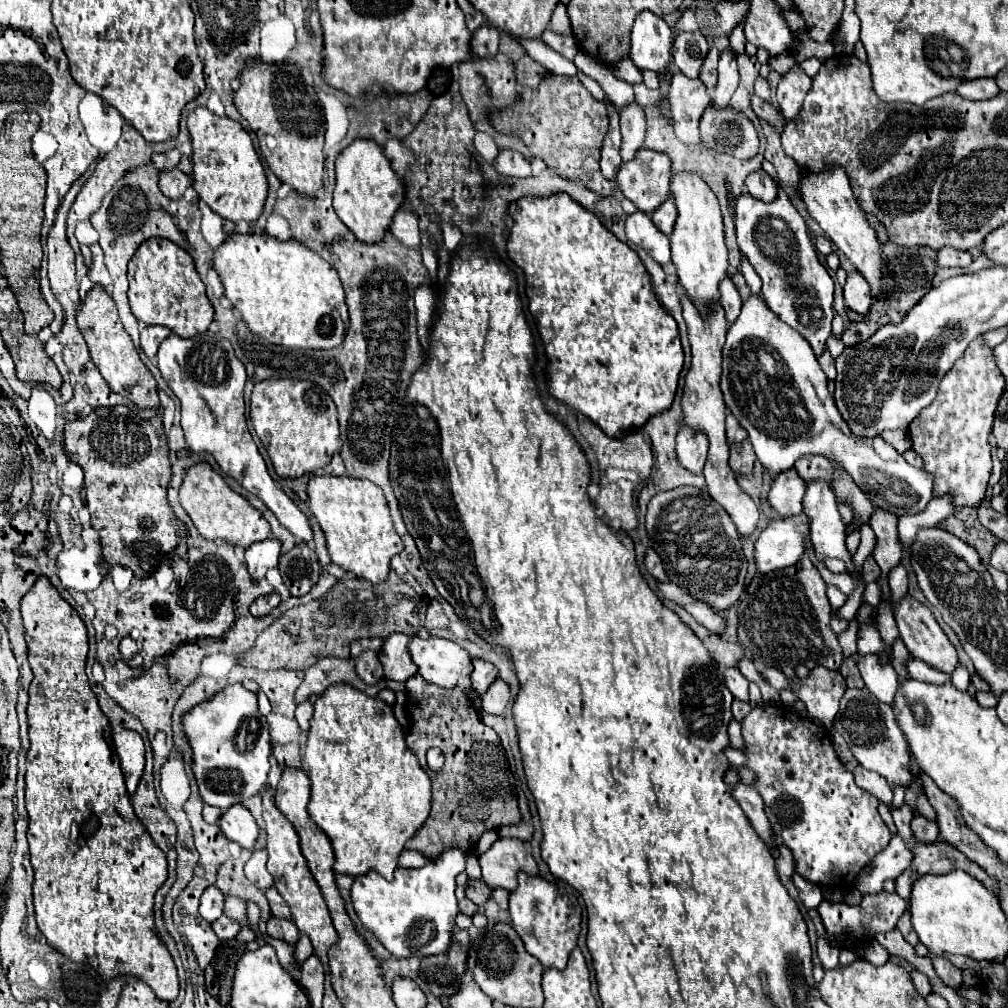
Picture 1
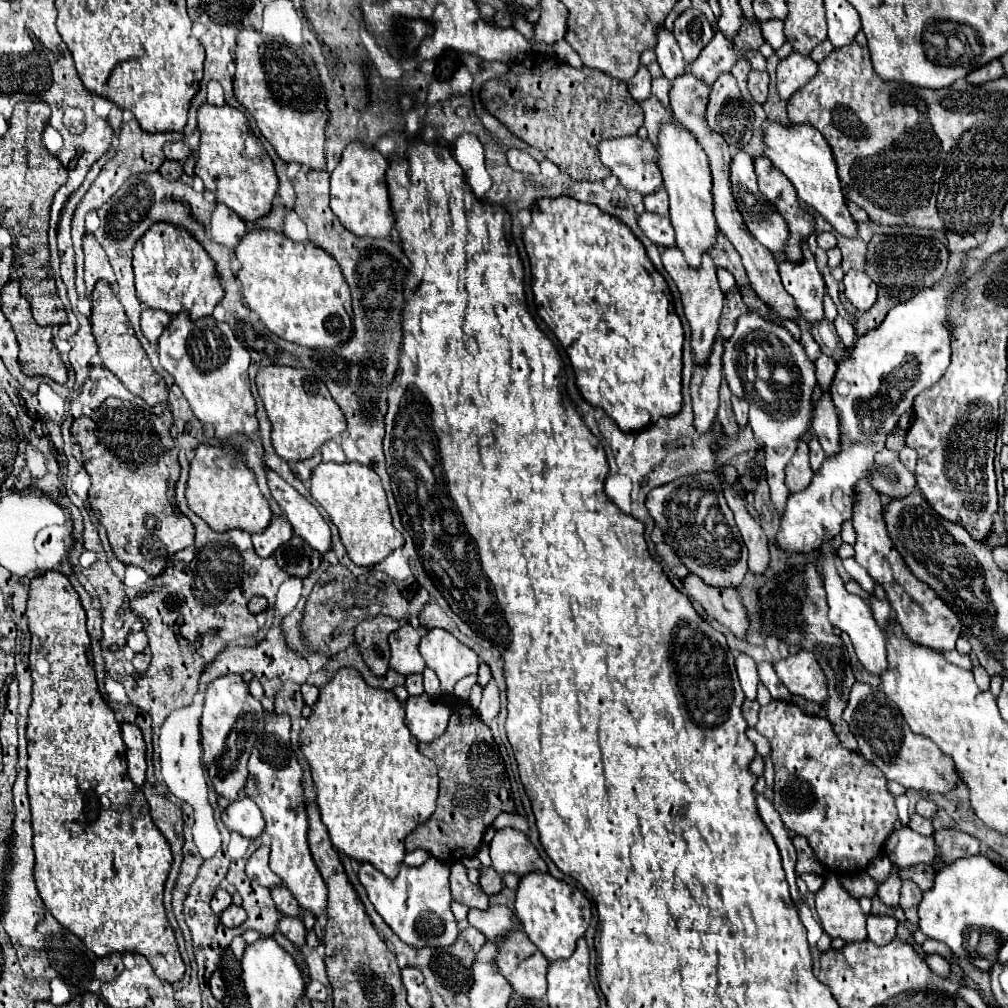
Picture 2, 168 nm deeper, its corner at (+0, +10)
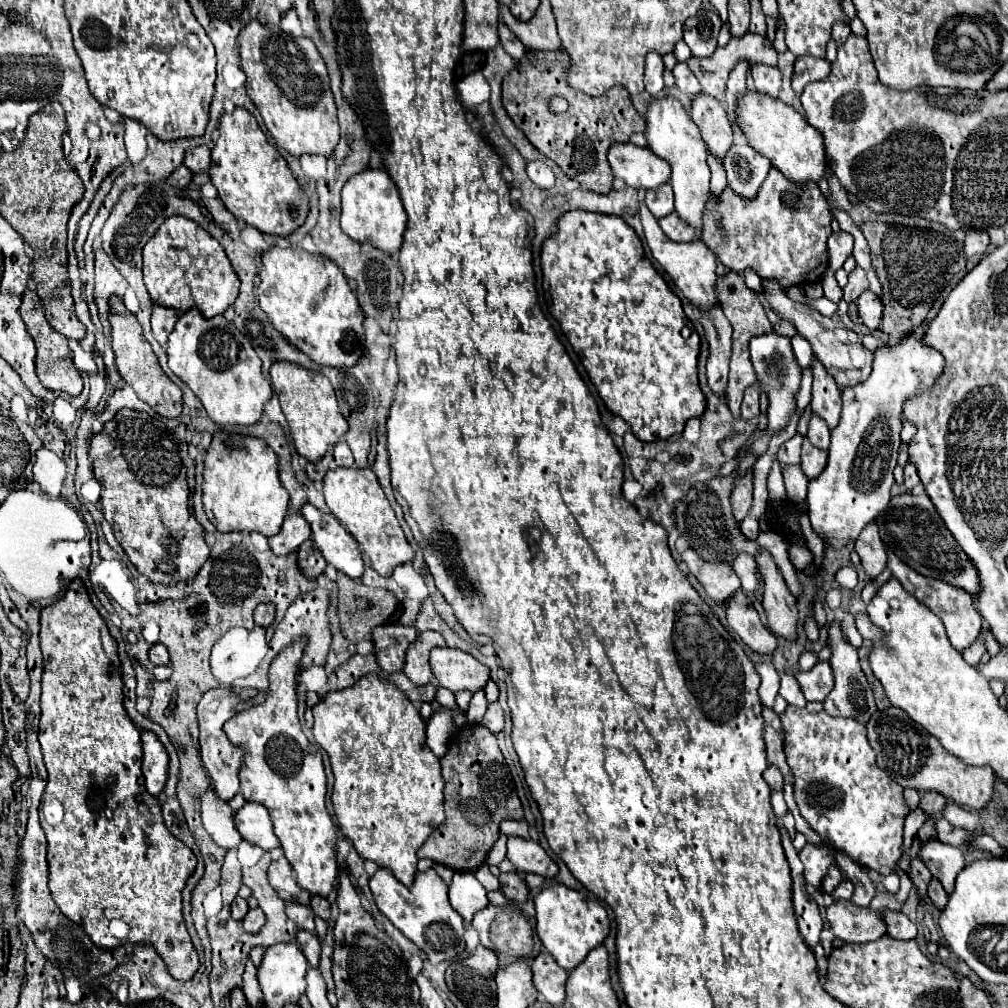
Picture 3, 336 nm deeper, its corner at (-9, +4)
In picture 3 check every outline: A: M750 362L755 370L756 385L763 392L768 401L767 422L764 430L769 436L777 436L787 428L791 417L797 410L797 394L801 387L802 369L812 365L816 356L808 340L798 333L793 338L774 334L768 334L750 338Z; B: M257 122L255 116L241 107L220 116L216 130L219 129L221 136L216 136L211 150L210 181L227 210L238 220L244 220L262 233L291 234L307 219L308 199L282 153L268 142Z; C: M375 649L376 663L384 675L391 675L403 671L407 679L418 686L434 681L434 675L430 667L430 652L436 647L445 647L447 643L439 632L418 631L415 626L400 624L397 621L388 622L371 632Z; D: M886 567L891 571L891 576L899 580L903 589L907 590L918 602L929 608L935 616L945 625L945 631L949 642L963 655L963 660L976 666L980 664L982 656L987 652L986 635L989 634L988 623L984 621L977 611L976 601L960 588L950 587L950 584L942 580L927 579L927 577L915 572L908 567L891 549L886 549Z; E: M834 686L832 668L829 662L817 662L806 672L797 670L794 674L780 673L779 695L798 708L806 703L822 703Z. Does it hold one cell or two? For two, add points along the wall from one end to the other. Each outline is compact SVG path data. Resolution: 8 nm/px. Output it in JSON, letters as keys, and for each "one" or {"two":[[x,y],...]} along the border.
{"A":{"two":[[791,338],[792,350],[798,364],[802,368]]},"B":"one","C":{"two":[[418,631],[415,638],[406,648],[402,670]]},"D":{"two":[[983,620],[978,635],[961,652]]},"E":{"two":[[794,674],[793,677],[806,702]]}}

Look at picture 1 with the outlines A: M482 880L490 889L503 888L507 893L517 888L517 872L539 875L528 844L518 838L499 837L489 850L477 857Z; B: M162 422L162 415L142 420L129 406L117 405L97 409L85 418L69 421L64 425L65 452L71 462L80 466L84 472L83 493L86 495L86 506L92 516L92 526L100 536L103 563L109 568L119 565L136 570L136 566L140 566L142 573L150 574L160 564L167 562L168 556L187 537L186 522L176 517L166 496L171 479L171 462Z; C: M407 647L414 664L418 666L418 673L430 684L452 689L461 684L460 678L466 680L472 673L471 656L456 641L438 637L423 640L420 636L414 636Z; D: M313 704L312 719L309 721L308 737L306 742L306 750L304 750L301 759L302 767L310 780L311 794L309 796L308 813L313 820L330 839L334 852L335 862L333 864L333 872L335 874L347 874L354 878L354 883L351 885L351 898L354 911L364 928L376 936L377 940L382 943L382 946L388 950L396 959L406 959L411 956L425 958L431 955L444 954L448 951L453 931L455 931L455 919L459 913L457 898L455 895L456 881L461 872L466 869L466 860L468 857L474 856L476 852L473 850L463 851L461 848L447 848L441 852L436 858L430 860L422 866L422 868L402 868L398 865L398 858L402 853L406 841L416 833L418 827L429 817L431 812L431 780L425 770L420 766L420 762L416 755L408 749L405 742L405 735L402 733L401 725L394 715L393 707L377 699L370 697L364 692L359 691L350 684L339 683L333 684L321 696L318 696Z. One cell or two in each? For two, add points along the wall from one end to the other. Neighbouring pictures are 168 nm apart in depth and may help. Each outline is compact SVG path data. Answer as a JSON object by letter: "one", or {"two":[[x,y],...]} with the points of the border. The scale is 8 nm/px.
{"A":"one","B":"one","C":"one","D":{"two":[[398,867],[394,869],[390,880],[385,879],[373,869],[353,877]]}}

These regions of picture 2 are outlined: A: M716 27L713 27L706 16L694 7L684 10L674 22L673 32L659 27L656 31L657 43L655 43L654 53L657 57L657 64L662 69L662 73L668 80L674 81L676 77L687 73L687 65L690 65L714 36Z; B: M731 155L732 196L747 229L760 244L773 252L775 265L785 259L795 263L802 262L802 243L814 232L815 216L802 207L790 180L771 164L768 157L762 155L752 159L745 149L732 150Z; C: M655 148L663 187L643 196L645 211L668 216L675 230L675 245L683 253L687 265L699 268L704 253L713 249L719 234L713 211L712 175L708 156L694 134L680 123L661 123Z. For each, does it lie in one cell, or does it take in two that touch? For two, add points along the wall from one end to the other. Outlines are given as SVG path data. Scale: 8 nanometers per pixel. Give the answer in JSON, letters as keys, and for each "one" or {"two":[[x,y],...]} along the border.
{"A":{"two":[[672,32],[682,57],[687,64]]},"B":{"two":[[753,159],[757,187],[785,221],[788,231],[784,250],[773,253]]},"C":{"two":[[663,186],[668,198],[668,215]]}}

